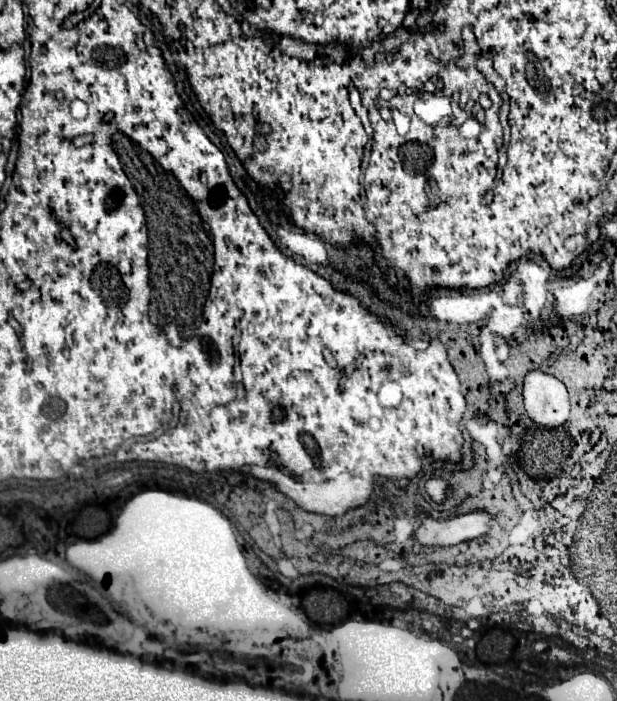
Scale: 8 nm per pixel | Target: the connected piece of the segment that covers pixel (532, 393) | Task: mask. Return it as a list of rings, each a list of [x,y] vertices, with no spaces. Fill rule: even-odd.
[[[528,372],[524,378],[524,406],[528,416],[544,428],[558,428],[568,420],[570,402],[566,386],[544,372]]]

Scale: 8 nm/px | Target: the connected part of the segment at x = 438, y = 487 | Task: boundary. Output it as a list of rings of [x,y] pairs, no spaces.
[[[432,478],[426,482],[426,492],[436,500],[436,502],[444,502],[444,494],[446,494],[448,486],[444,480],[438,480],[438,478]]]

